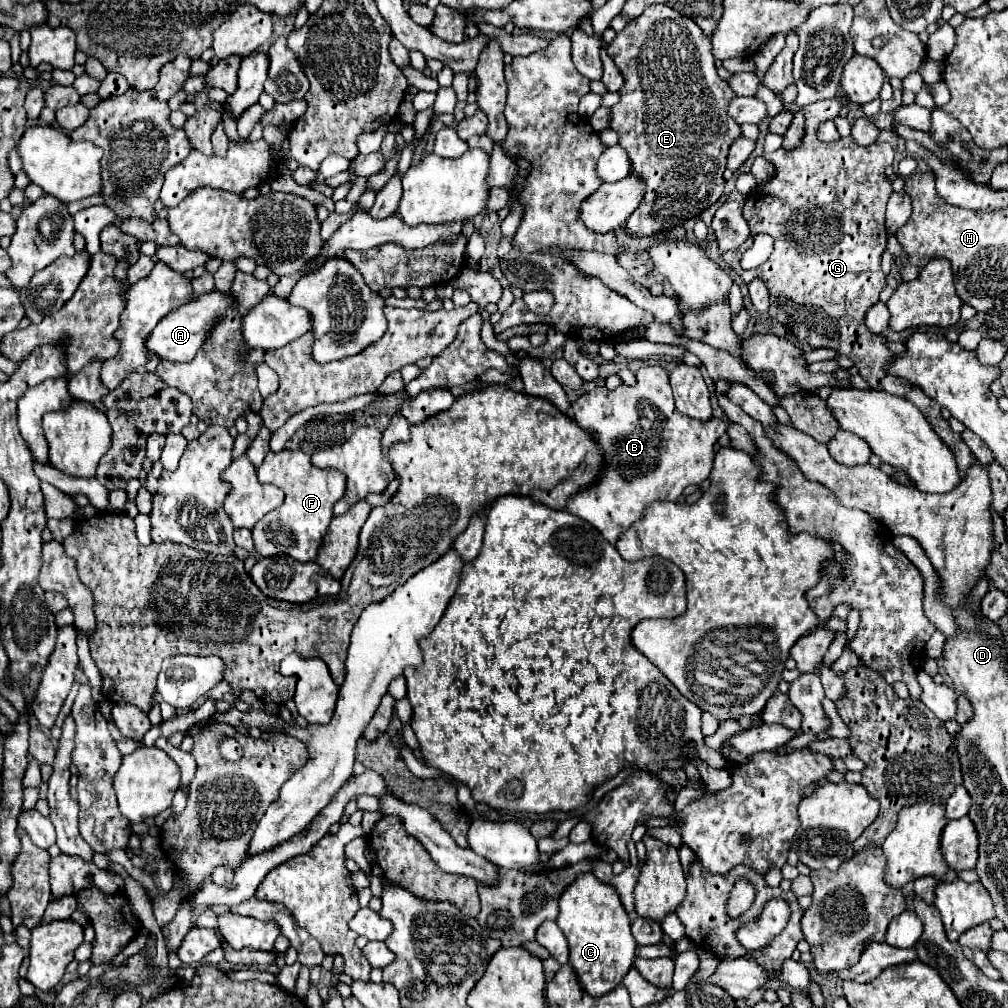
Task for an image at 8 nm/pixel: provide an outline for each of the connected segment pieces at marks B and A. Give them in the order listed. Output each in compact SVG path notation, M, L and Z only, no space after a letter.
M644 366L636 372L636 380L638 380L636 386L622 384L616 390L608 390L602 386L602 390L592 390L590 394L584 394L572 404L574 420L580 424L580 428L588 430L600 444L606 458L606 468L592 488L582 490L568 500L566 510L598 528L610 544L616 544L618 538L632 524L642 520L646 506L650 506L652 502L658 500L674 502L686 486L704 482L712 470L714 442L728 430L728 424L724 420L712 418L700 422L686 414L680 414L674 406L672 388L668 384L668 372L664 368Z
M218 290L204 294L194 302L184 304L182 308L166 314L164 320L160 324L156 324L156 328L150 332L150 336L146 338L148 352L152 352L160 360L168 360L168 362L190 362L196 356L196 352L200 350L200 346L204 344L204 340L206 340L212 324L216 322L216 318L222 316L232 306L236 306L234 296L222 294Z

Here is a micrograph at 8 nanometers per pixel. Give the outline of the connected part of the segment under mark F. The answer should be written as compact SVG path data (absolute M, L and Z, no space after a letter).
M302 450L268 452L262 466L258 468L258 480L274 484L284 490L286 500L280 508L266 514L254 528L254 546L264 558L292 556L298 562L316 560L318 548L324 542L332 520L334 504L346 492L346 476L340 470L314 468L310 456Z

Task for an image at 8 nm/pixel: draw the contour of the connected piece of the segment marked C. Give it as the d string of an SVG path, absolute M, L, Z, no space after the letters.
M578 874L560 896L560 914L556 924L564 932L574 966L582 986L590 996L602 996L616 988L634 964L636 942L630 934L630 918L614 886L600 882L594 874Z

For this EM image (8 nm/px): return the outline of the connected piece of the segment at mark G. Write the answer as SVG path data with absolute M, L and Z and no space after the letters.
M840 98L834 100L820 100L814 104L804 106L802 110L806 114L806 136L798 150L776 150L772 154L764 154L768 162L774 164L776 176L768 184L756 186L744 206L744 220L750 226L750 236L756 234L770 234L774 238L774 252L762 266L754 270L744 270L740 266L740 256L752 246L754 238L748 238L738 250L724 252L724 262L736 270L736 274L750 282L754 278L762 278L770 288L770 318L790 328L800 342L808 342L812 348L836 348L840 354L848 356L854 366L860 370L860 376L876 390L884 390L888 394L900 396L910 400L918 406L918 410L926 416L928 424L934 428L934 432L948 444L948 448L954 452L958 470L962 476L966 476L966 468L974 462L974 454L970 448L962 442L962 434L954 434L948 420L940 416L940 406L934 400L930 400L918 386L910 384L908 380L888 374L886 366L894 362L894 354L886 346L886 338L872 334L864 324L864 314L870 306L874 306L880 300L880 292L886 286L886 276L880 268L880 256L886 250L886 226L884 226L884 210L888 204L888 198L892 194L892 186L884 176L884 168L892 164L894 150L888 142L878 142L872 146L858 146L852 138L840 138L836 142L820 142L816 136L818 124L824 120L834 120L840 112Z

